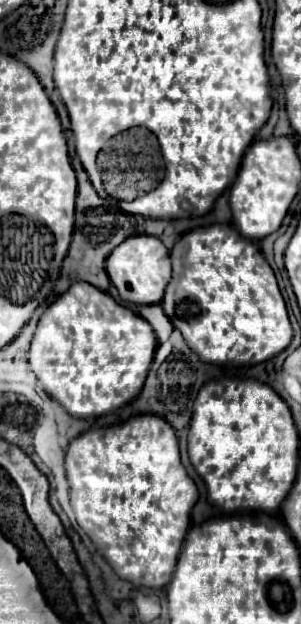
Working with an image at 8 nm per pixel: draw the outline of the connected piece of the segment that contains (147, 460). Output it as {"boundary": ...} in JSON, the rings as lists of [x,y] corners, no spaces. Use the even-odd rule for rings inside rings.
{"boundary":[[[135,415],[129,421],[117,424],[115,427],[91,429],[75,437],[69,443],[65,455],[65,451],[59,445],[57,425],[49,417],[35,431],[35,453],[53,471],[59,487],[67,487],[69,481],[69,497],[77,523],[95,543],[99,553],[109,563],[115,563],[111,565],[113,571],[121,579],[143,587],[153,587],[153,589],[165,587],[173,575],[181,543],[191,525],[191,511],[197,501],[197,487],[193,479],[187,475],[185,467],[181,465],[177,435],[173,427],[169,427],[169,423],[165,423],[165,419],[161,419],[159,415]]]}

